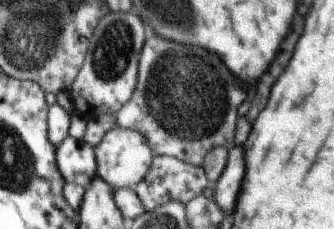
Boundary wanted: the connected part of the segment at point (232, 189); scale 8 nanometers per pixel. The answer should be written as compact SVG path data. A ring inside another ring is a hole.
M240 146L232 147L229 150L229 156L226 168L222 178L217 181L212 200L224 210L224 212L234 212L236 202L240 198L242 182L246 176L246 164L244 164L244 150Z

